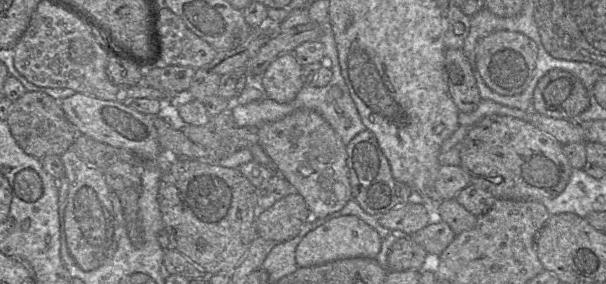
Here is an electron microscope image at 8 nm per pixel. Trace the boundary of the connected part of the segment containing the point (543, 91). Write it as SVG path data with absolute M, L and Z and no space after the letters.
M551 69L538 81L532 98L532 110L557 119L573 119L589 106L588 93L575 75Z

